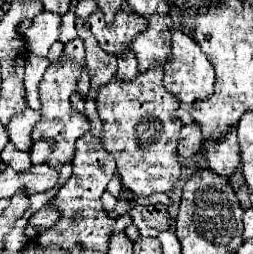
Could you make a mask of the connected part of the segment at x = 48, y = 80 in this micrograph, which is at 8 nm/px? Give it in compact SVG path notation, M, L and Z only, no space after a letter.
M75 38L75 40L67 42L63 46L63 50L61 50L59 60L49 64L49 68L45 70L45 76L41 80L41 88L39 88L39 92L41 92L41 122L37 122L31 136L33 136L33 140L39 140L41 136L53 140L53 152L51 152L47 164L55 166L55 168L69 162L69 160L73 160L75 140L89 130L87 118L83 114L79 114L79 112L73 112L73 108L69 104L69 98L77 90L79 76L81 76L81 72L85 68L83 58L85 58L85 52L83 52L81 38Z

